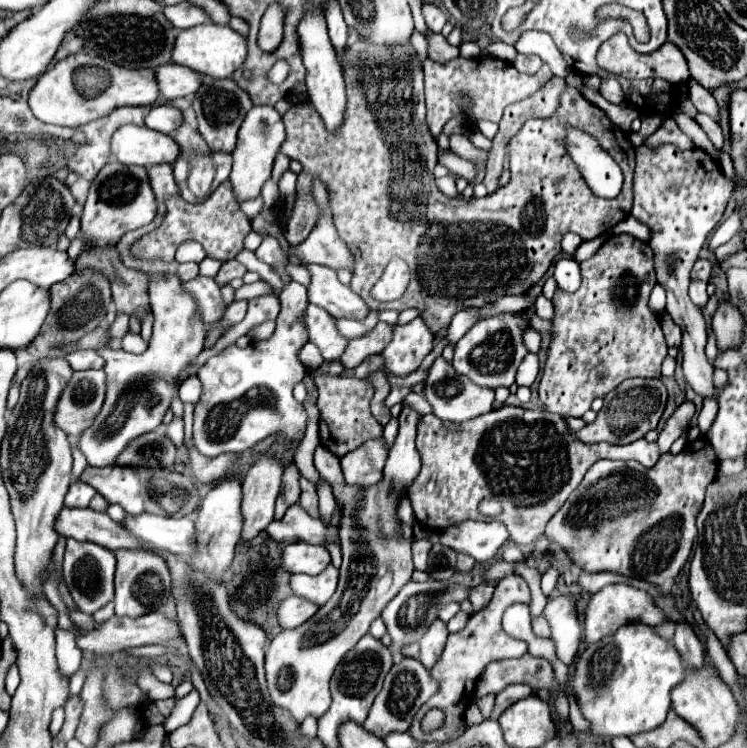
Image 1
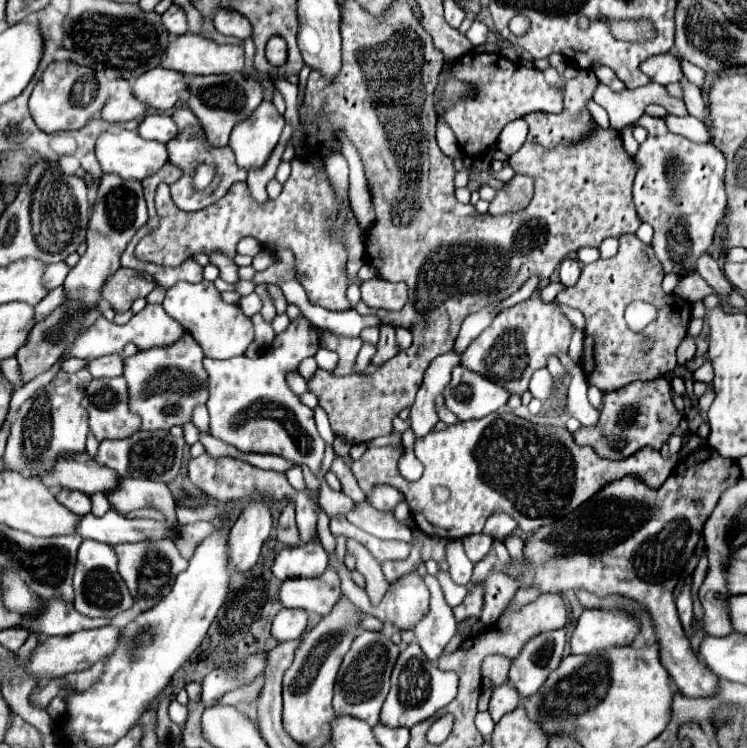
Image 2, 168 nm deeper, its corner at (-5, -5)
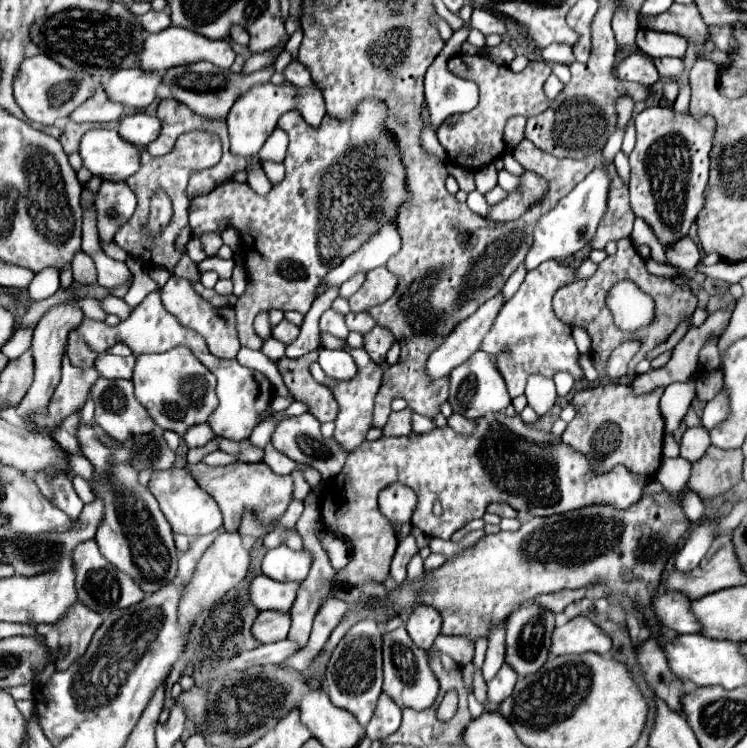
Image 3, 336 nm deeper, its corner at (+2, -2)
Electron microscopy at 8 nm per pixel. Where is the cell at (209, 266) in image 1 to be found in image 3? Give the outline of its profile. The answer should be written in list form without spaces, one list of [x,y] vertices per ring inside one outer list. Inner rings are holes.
[[[205,258],[201,264],[199,264],[199,272],[207,272],[207,270],[215,270],[219,274],[219,278],[231,278],[231,272],[233,272],[233,260],[223,260],[223,258]]]

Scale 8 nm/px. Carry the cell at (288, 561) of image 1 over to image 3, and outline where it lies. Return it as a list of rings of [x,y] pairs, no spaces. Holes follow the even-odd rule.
[[[287,546],[273,548],[265,554],[265,576],[277,582],[301,582],[311,568],[311,554],[305,550],[295,552]]]

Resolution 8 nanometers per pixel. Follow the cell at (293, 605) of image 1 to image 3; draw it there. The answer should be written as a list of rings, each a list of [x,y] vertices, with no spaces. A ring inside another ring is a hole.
[[[267,610],[267,612],[259,612],[259,616],[255,618],[255,624],[251,626],[251,634],[261,644],[279,642],[287,638],[289,626],[291,626],[289,614]]]

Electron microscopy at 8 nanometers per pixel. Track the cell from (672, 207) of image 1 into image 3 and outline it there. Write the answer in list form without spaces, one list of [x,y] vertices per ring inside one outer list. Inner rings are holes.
[[[651,106],[633,118],[637,130],[637,142],[629,154],[631,164],[631,208],[635,216],[643,218],[659,236],[661,244],[673,244],[675,240],[687,236],[689,226],[695,222],[699,210],[703,208],[703,192],[709,178],[709,150],[715,134],[715,120],[709,114],[675,112],[673,106]]]

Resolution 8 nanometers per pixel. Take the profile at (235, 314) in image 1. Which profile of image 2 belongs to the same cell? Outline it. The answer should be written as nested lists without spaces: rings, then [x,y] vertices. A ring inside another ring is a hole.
[[[252,293],[250,297],[242,297],[240,299],[240,307],[242,307],[242,311],[246,313],[246,315],[256,315],[260,309],[262,309],[262,301],[260,301],[260,297],[256,295],[256,293]]]

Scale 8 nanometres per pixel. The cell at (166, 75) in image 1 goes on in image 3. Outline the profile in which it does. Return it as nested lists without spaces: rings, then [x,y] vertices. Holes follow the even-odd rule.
[[[129,68],[115,72],[103,82],[103,90],[109,100],[119,102],[125,108],[145,108],[155,100],[159,84],[161,76],[141,68]]]

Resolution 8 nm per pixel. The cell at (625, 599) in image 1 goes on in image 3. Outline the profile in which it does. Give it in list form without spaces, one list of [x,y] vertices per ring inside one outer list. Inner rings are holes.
[[[573,618],[565,626],[555,628],[551,636],[551,654],[567,656],[567,654],[607,654],[611,648],[611,638],[603,634],[589,618]]]

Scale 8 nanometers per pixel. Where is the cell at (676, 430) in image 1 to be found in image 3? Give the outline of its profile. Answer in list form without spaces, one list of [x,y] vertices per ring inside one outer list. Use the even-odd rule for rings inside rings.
[[[665,436],[665,440],[663,440],[663,456],[667,456],[667,458],[677,458],[679,456],[679,444],[675,442],[673,436]]]

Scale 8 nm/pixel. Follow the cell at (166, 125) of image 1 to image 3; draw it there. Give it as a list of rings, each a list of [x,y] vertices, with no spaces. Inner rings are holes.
[[[145,112],[125,116],[119,122],[119,136],[123,136],[123,140],[135,146],[147,146],[159,136],[159,132],[161,132],[161,122],[157,120],[157,116],[149,116]]]

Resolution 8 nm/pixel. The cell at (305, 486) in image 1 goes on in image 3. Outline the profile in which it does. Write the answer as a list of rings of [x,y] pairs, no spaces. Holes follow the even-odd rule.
[[[293,470],[291,476],[293,476],[293,500],[305,500],[305,494],[311,492],[309,484],[305,482],[305,478],[301,476],[299,470]]]

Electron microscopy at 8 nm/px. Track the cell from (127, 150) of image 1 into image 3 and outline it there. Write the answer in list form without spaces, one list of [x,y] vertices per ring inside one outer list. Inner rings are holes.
[[[93,128],[81,138],[83,166],[103,180],[121,182],[139,170],[139,148],[127,144],[117,130]]]

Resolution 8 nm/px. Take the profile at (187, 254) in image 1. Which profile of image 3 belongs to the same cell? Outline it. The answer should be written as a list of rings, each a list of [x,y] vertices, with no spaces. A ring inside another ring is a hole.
[[[191,236],[191,244],[187,246],[187,256],[195,262],[195,264],[199,264],[201,260],[205,260],[207,258],[207,254],[205,254],[205,250],[203,250],[203,246],[201,246],[201,242],[199,242],[199,236]]]

